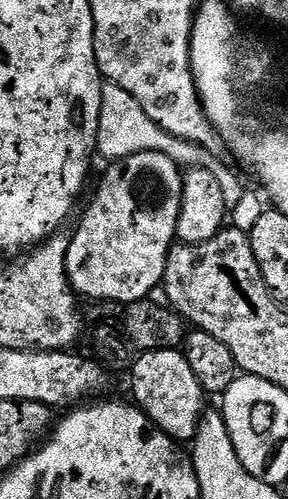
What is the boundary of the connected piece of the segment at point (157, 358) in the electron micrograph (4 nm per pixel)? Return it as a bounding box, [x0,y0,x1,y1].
[132,348,206,441]

